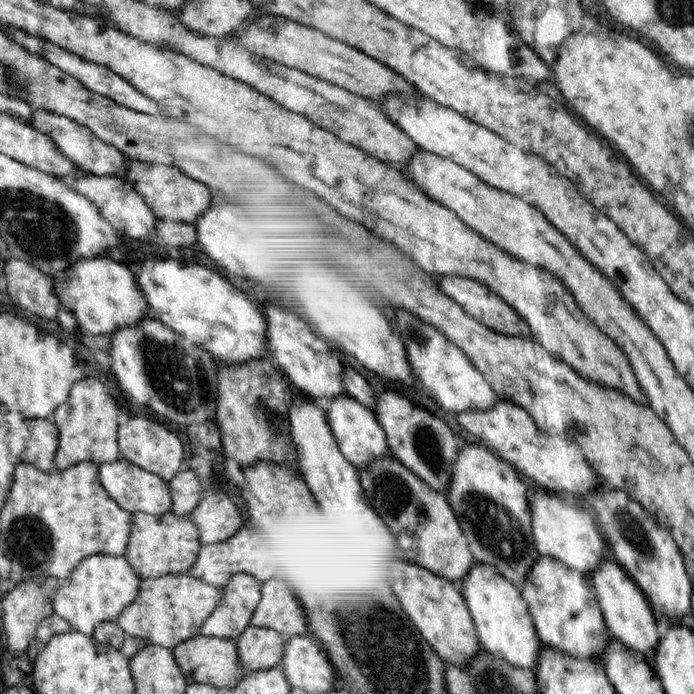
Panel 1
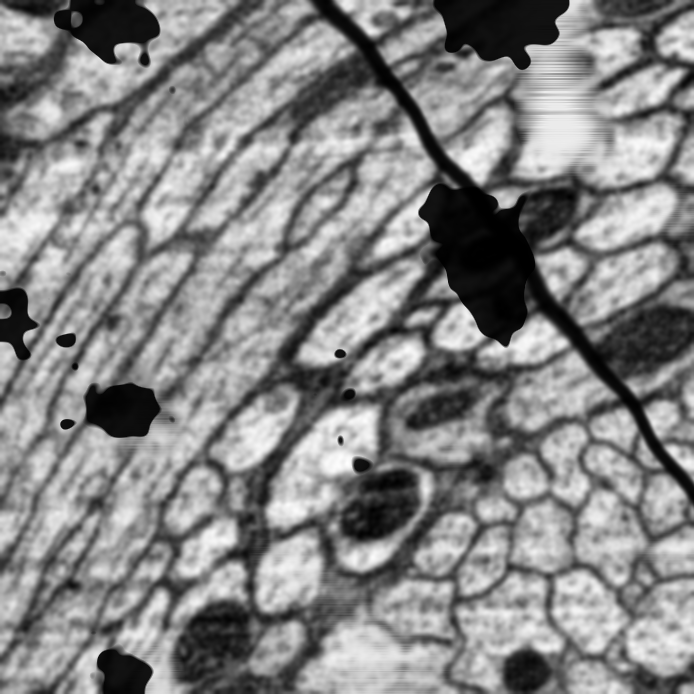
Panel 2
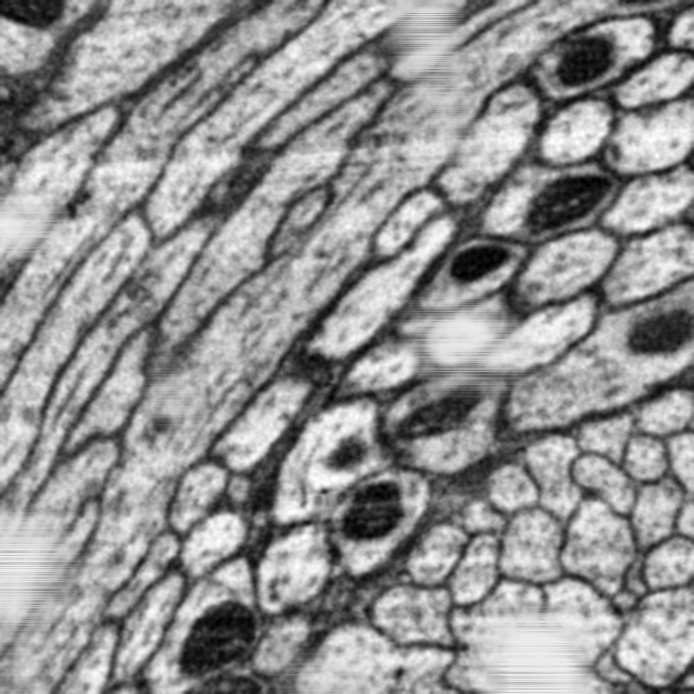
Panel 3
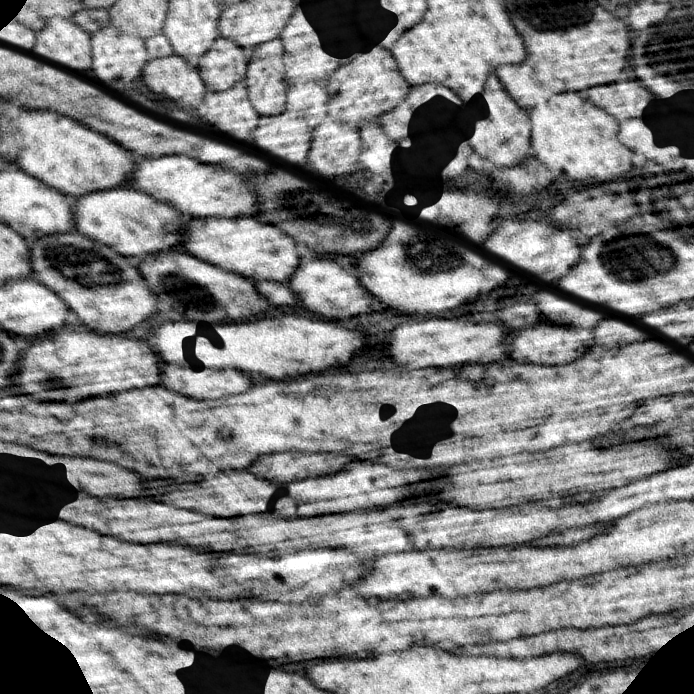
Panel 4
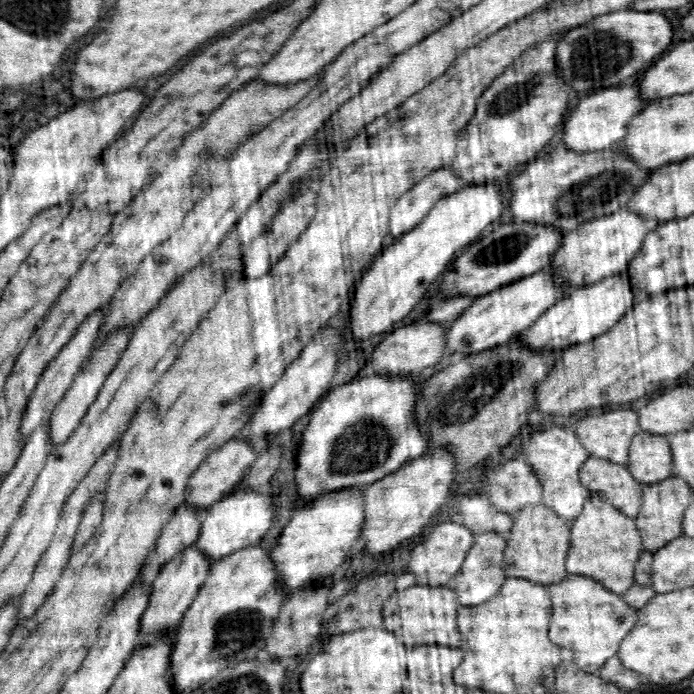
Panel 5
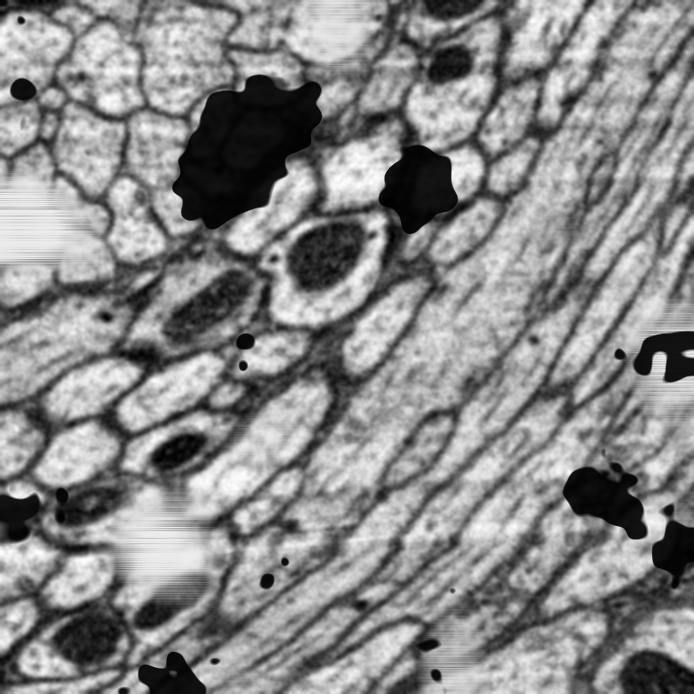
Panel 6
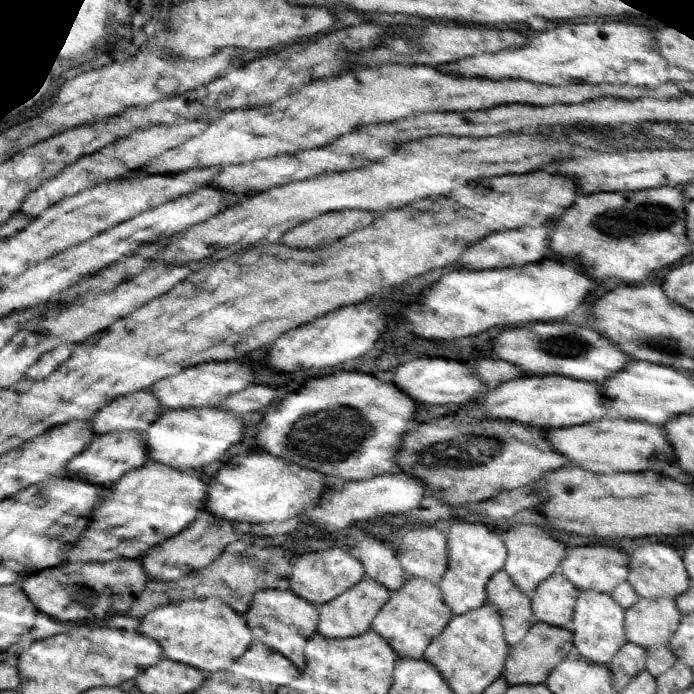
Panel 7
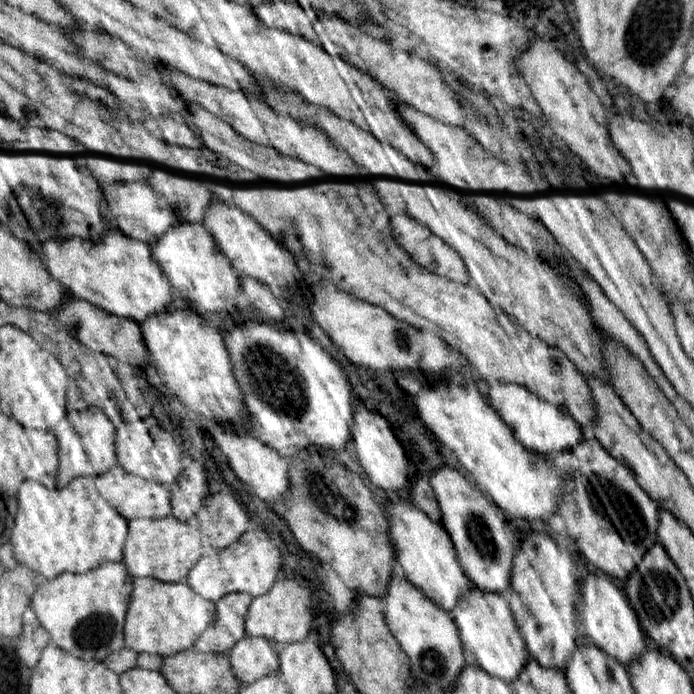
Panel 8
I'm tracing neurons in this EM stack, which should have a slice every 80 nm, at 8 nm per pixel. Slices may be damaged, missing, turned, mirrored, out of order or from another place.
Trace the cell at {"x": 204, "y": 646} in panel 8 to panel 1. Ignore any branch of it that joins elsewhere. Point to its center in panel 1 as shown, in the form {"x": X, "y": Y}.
{"x": 236, "y": 608}

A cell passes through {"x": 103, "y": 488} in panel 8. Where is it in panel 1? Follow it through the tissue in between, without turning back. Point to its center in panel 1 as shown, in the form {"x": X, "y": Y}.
{"x": 135, "y": 491}

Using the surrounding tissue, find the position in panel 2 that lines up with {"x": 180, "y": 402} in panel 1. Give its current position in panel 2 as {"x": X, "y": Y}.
{"x": 402, "y": 508}

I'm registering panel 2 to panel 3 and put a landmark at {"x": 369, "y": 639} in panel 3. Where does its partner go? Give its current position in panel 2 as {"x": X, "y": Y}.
{"x": 374, "y": 635}

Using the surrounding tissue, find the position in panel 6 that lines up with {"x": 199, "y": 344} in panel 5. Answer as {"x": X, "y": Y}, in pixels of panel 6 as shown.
{"x": 495, "y": 351}

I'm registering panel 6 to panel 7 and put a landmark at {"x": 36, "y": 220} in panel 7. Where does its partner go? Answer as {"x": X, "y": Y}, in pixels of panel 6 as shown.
{"x": 679, "y": 298}

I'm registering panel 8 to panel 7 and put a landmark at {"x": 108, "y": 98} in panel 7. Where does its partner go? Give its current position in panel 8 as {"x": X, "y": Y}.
{"x": 417, "y": 17}

